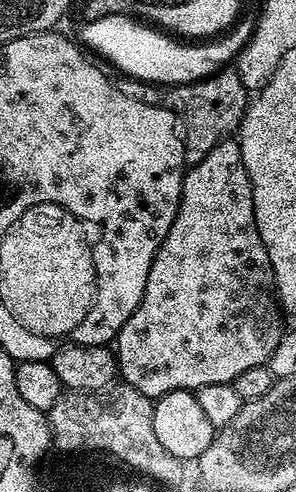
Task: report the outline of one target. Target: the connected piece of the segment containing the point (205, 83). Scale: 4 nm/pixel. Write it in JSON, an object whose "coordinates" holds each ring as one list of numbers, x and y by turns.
{"coordinates":[[236,70,214,72,192,84,176,85,170,92,173,93,170,96,168,93,167,104,179,117,183,129,186,165,198,164,220,140,232,137,240,129,247,107,247,93]]}

